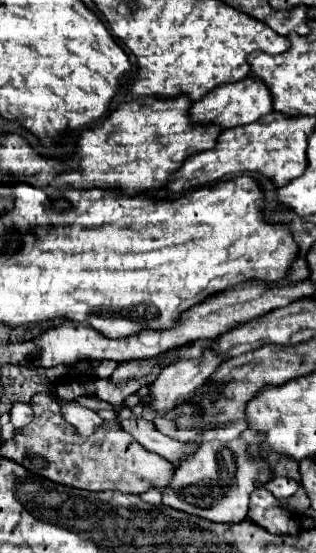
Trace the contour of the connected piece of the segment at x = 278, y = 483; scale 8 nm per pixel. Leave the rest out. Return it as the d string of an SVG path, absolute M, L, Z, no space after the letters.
M273 478L267 484L257 484L257 488L269 490L275 498L289 498L297 492L299 484L293 478Z

